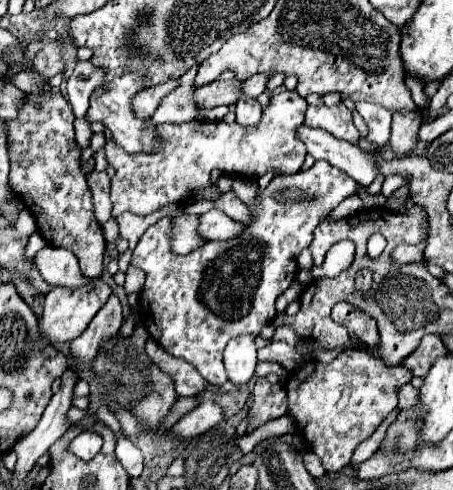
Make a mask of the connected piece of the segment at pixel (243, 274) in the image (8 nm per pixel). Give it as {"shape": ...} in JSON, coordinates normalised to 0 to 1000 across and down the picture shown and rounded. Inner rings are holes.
{"shape":[[[702,327],[684,347],[614,359],[583,388],[570,388],[565,424],[552,429],[556,457],[525,486],[499,494],[455,490],[450,502],[411,522],[375,514],[375,469],[366,461],[375,445],[349,449],[318,473],[287,531],[287,543],[322,559],[305,608],[309,661],[371,722],[428,743],[464,784],[494,784],[503,771],[490,718],[503,694],[530,682],[565,686],[587,661],[600,661],[609,645],[605,616],[653,571],[653,527],[684,502],[693,465],[759,404],[786,396],[786,384],[790,371],[768,355]],[[627,384],[662,384],[680,400],[693,396],[693,404],[649,420],[618,416],[605,408],[605,392]]]}

